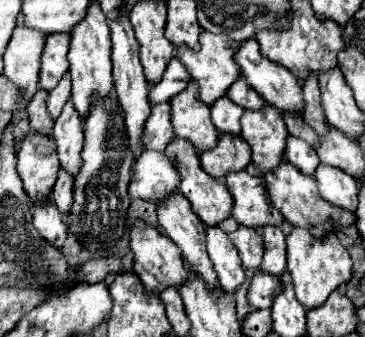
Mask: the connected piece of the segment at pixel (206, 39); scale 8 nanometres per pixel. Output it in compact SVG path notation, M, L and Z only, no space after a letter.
M202 32L200 44L202 44L200 52L192 52L190 48L182 46L182 48L176 50L176 56L186 66L190 76L200 84L200 98L202 98L202 102L212 106L216 100L226 96L230 84L240 76L240 68L238 68L238 64L234 64L234 52L238 52L238 42L230 40L228 36Z

